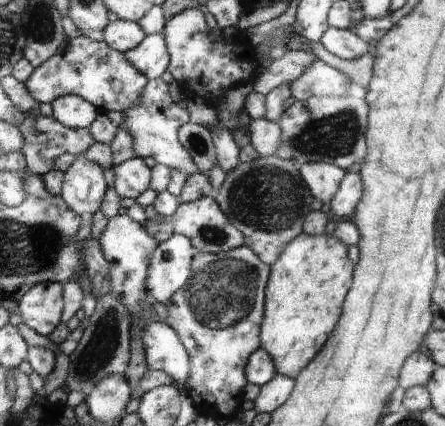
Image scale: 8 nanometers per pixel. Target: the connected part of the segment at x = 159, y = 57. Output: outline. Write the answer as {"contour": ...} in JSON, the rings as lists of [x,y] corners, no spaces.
{"contour":[[[162,33],[146,35],[135,49],[127,51],[125,55],[148,80],[160,78],[169,69],[169,48]]]}

